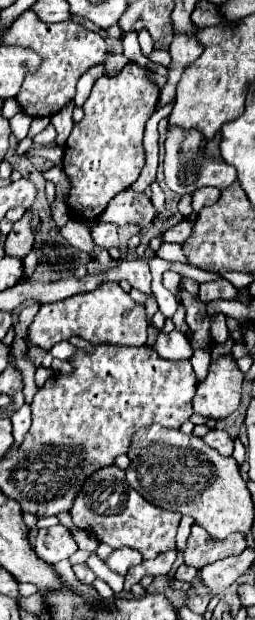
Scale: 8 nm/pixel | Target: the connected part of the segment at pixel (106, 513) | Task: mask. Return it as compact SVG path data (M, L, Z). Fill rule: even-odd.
M106 466L90 474L82 490L78 492L78 498L74 498L74 506L70 508L68 514L72 516L76 528L94 534L100 542L112 548L122 548L122 546L134 548L142 554L144 560L152 560L158 554L176 546L174 538L180 524L180 514L162 510L146 502L134 488L126 490L126 476L124 470L120 470L118 466Z

